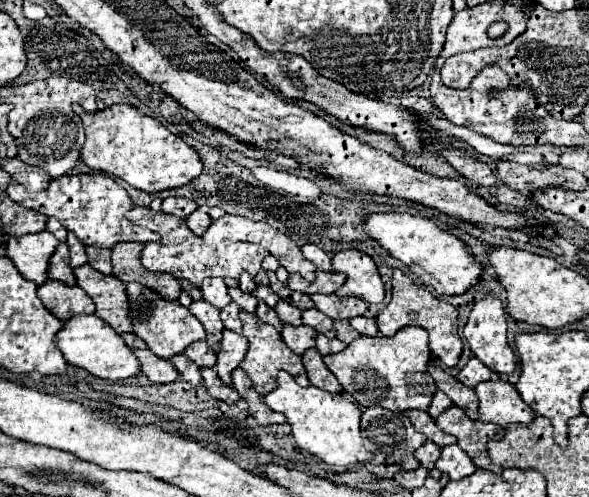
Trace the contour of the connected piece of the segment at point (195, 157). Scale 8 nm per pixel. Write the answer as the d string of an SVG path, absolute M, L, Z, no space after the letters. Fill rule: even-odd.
M113 104L83 116L85 144L81 160L97 172L115 174L133 188L145 192L161 192L189 184L201 174L199 154L177 134L169 132L157 118L141 114L131 104Z

